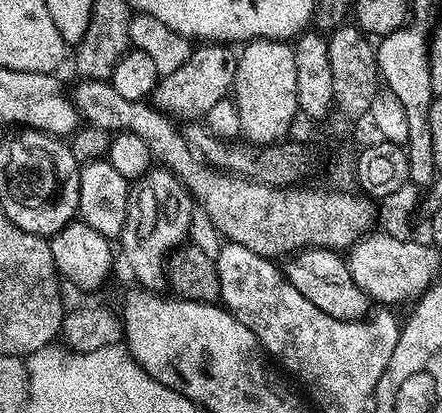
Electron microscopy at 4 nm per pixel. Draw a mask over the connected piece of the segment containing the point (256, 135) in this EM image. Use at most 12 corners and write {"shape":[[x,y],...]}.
{"shape":[[294,45],[238,51],[240,135],[269,146],[299,114]]}

